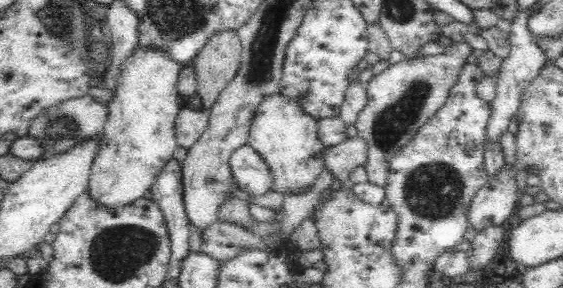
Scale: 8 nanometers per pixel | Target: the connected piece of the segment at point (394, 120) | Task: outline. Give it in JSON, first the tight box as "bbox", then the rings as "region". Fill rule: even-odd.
{"bbox":[355,42,472,188],"region":[[[456,42],[444,54],[421,56],[413,61],[390,65],[366,84],[368,101],[355,126],[357,135],[367,146],[367,159],[362,166],[369,182],[385,188],[389,157],[407,145],[420,127],[447,101],[450,87],[458,80],[465,57],[471,55],[472,50],[468,43]]]}

